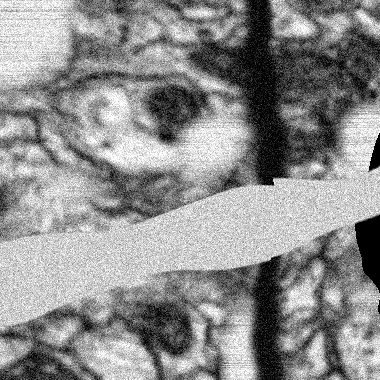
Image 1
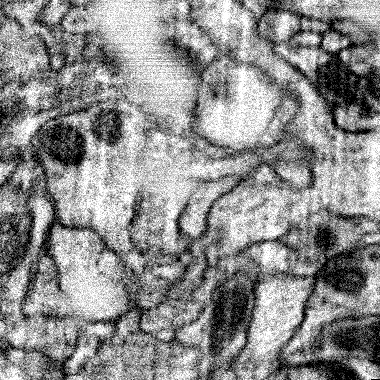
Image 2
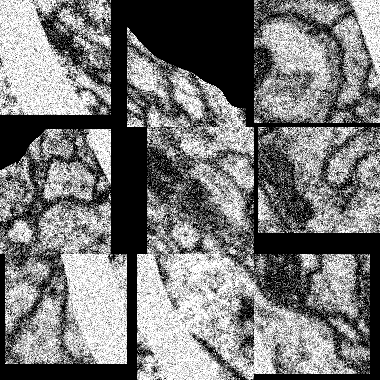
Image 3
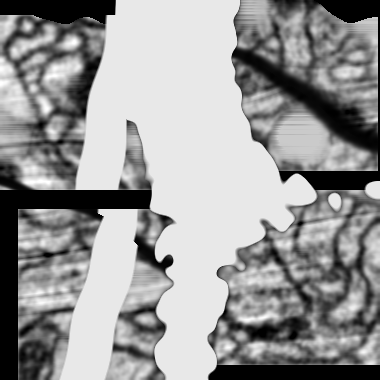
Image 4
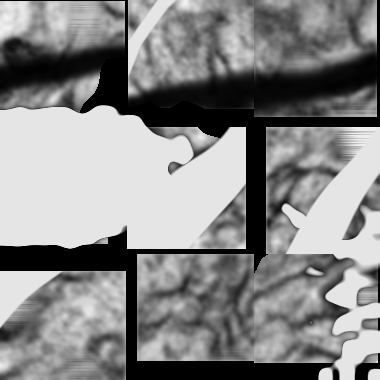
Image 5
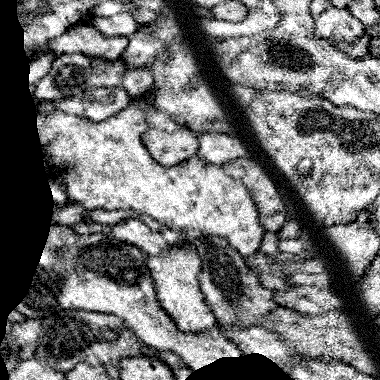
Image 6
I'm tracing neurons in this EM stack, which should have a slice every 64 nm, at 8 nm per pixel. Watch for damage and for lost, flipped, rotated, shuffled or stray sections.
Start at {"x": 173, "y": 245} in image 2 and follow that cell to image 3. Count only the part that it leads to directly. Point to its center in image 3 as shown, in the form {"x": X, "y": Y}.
{"x": 12, "y": 303}

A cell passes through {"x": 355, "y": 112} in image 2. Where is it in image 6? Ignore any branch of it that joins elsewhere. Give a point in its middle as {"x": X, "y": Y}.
{"x": 97, "y": 104}

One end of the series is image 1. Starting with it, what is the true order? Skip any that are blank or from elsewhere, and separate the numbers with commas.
1, 5, 3, 6, 4, 2

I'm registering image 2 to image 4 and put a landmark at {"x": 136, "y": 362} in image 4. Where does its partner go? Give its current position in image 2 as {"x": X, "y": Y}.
{"x": 296, "y": 281}

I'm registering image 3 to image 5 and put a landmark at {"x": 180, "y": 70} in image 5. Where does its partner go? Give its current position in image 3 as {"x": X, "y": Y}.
{"x": 77, "y": 238}

